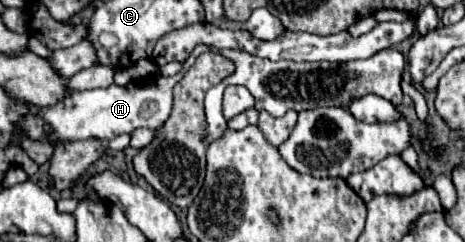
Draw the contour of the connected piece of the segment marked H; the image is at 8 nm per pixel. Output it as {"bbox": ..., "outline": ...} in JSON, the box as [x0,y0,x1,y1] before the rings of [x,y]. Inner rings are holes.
{"bbox":[22,44,212,142],"outline":[[[200,44],[194,48],[194,52],[190,58],[183,64],[183,68],[176,76],[146,76],[146,78],[138,78],[126,86],[118,86],[112,84],[108,88],[96,88],[96,90],[84,90],[84,92],[72,92],[70,96],[66,96],[62,102],[58,102],[58,106],[46,106],[46,108],[38,108],[40,116],[36,118],[26,118],[26,122],[22,124],[24,132],[38,140],[38,138],[52,138],[58,142],[66,142],[66,140],[88,140],[88,138],[98,138],[98,140],[112,140],[124,132],[134,132],[136,128],[152,128],[158,130],[166,124],[166,120],[170,118],[172,112],[172,88],[174,84],[184,76],[198,56],[206,50],[212,50],[206,44]],[[44,122],[50,124],[52,132],[46,134],[44,132]]]}

